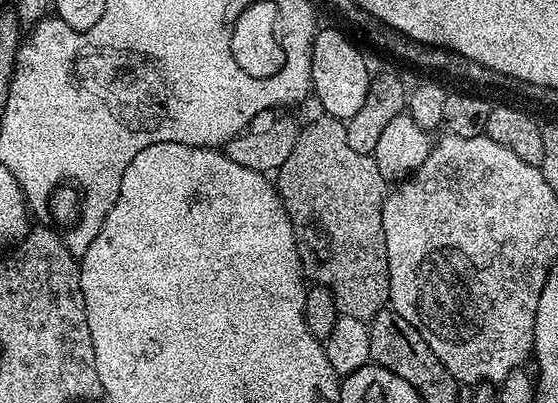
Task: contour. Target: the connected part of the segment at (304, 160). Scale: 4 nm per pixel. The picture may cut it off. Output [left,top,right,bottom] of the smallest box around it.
[275,114,389,322]

